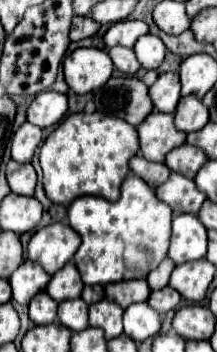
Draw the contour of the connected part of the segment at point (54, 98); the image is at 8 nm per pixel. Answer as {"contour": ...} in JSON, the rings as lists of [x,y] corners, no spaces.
{"contour":[[[46,90],[46,92],[40,92],[32,100],[28,108],[28,122],[40,128],[48,128],[48,126],[58,124],[64,118],[66,110],[68,110],[66,96],[54,90]]]}

